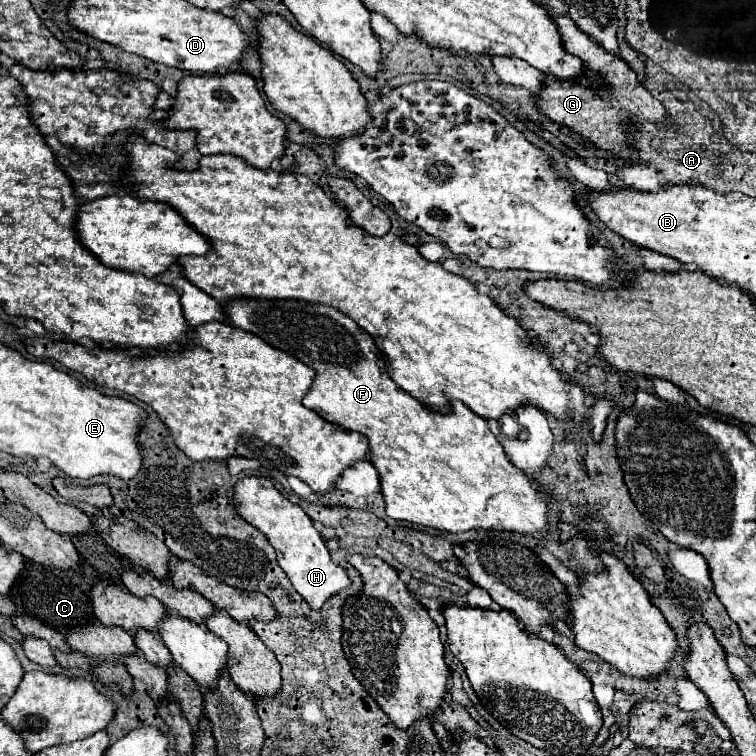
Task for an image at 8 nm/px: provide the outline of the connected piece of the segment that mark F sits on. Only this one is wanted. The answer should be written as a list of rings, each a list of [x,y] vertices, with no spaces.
[[[235,299],[225,303],[223,309],[231,315],[229,325],[259,335],[269,345],[285,353],[293,353],[293,357],[315,369],[317,375],[303,399],[303,405],[347,431],[359,431],[369,437],[371,463],[379,471],[385,511],[391,519],[425,525],[443,533],[465,533],[471,529],[495,527],[523,537],[543,537],[547,533],[549,491],[539,483],[535,485],[535,481],[531,481],[507,459],[499,439],[487,427],[487,421],[469,411],[463,403],[455,403],[453,411],[447,415],[423,407],[389,377],[387,363],[377,349],[375,339],[355,325],[355,321],[343,317],[341,311],[303,301],[255,299]]]

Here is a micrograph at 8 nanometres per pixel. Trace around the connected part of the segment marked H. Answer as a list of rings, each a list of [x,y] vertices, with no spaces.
[[[257,477],[239,479],[235,485],[235,505],[245,521],[249,521],[251,525],[255,525],[259,531],[265,533],[265,537],[277,551],[277,561],[281,569],[287,573],[297,593],[315,611],[319,611],[327,599],[351,587],[347,571],[341,565],[333,563],[331,553],[325,541],[321,539],[319,531],[315,529],[313,521],[309,519],[309,515],[299,505],[283,497],[269,479],[257,479]]]

